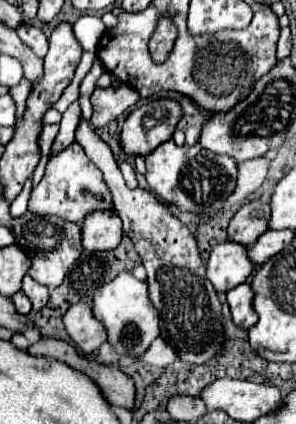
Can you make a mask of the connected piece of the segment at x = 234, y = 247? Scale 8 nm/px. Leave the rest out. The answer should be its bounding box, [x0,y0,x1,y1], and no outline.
[207,242,253,292]

